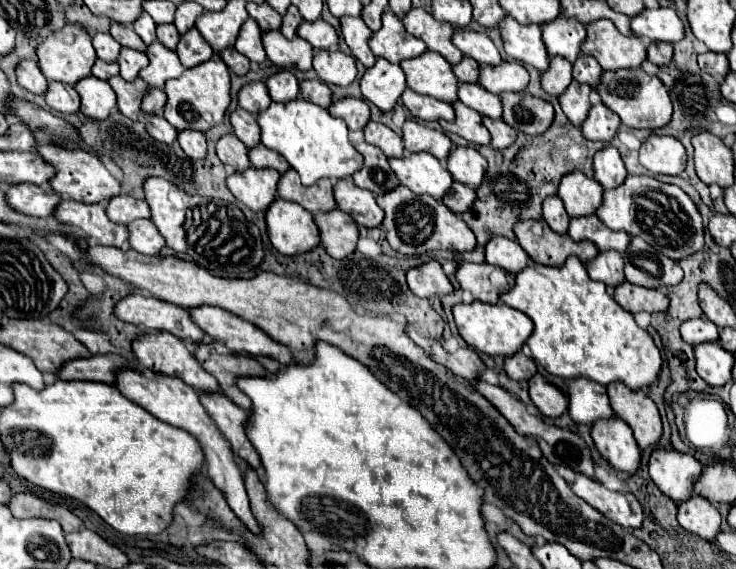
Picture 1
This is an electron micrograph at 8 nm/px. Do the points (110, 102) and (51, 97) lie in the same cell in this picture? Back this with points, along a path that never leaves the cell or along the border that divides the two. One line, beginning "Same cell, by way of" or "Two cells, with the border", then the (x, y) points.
Two cells, with the border (74, 86), (74, 88), (77, 90), (77, 93), (79, 93), (81, 98), (80, 112)

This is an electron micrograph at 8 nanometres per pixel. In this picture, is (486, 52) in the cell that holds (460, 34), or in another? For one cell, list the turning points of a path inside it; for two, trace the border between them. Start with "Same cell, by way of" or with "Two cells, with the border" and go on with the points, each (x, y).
Same cell, by way of (460, 42)

